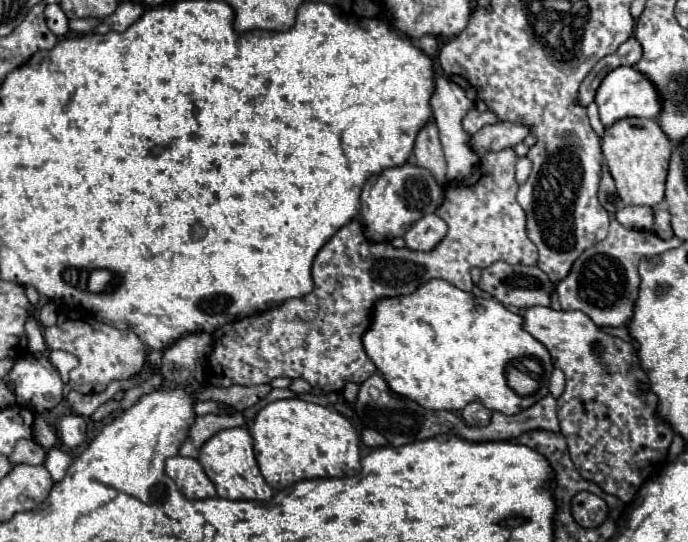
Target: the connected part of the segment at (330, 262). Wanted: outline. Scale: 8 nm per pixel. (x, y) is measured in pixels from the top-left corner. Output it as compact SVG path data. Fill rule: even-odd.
M514 149L486 153L478 171L486 175L446 187L446 199L436 213L448 223L448 233L432 251L396 249L384 241L366 243L360 221L354 219L344 225L314 259L312 293L224 325L224 343L208 357L208 383L232 387L270 383L276 377L300 377L326 393L340 391L346 381L362 383L376 373L374 363L370 373L362 333L370 325L370 311L378 299L412 293L428 279L444 279L462 291L472 291L470 269L484 269L496 261L536 265L538 249L526 233L526 213L516 203L516 161Z

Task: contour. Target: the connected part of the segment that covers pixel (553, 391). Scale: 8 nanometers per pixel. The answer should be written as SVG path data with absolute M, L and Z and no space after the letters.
M554 369L552 377L550 377L550 385L548 385L548 391L554 399L560 397L560 393L564 391L564 373L560 369Z

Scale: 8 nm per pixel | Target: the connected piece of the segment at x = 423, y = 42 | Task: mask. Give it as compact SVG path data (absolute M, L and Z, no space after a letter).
M430 35L422 37L422 39L418 41L418 47L420 47L422 53L426 53L428 57L436 57L436 55L438 55L438 41L436 41L434 37L430 37Z

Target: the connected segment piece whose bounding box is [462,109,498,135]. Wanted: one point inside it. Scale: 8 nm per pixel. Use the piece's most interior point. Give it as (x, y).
(474, 120)

